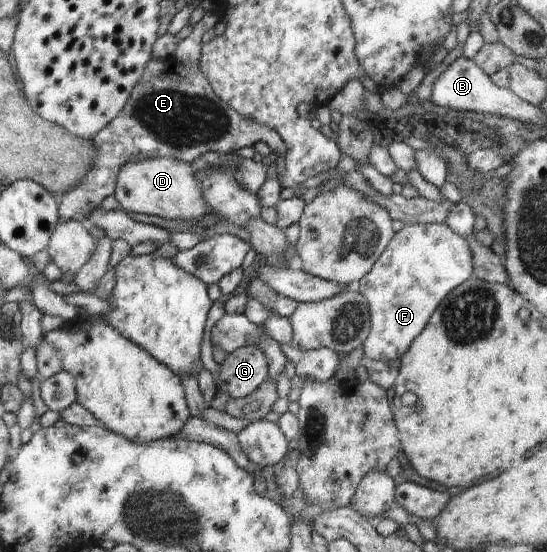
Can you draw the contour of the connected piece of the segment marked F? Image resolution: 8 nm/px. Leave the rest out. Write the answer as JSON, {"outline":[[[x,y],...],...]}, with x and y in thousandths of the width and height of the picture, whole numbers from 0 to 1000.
{"outline":[[[790,404],[740,408],[733,418],[720,422],[718,431],[697,467],[682,480],[678,493],[658,509],[640,514],[656,527],[675,553],[678,567],[675,609],[664,621],[665,647],[684,656],[731,654],[766,611],[777,589],[788,578],[803,549],[828,527],[852,513],[865,498],[865,455],[850,429],[828,418],[815,406]]]}

